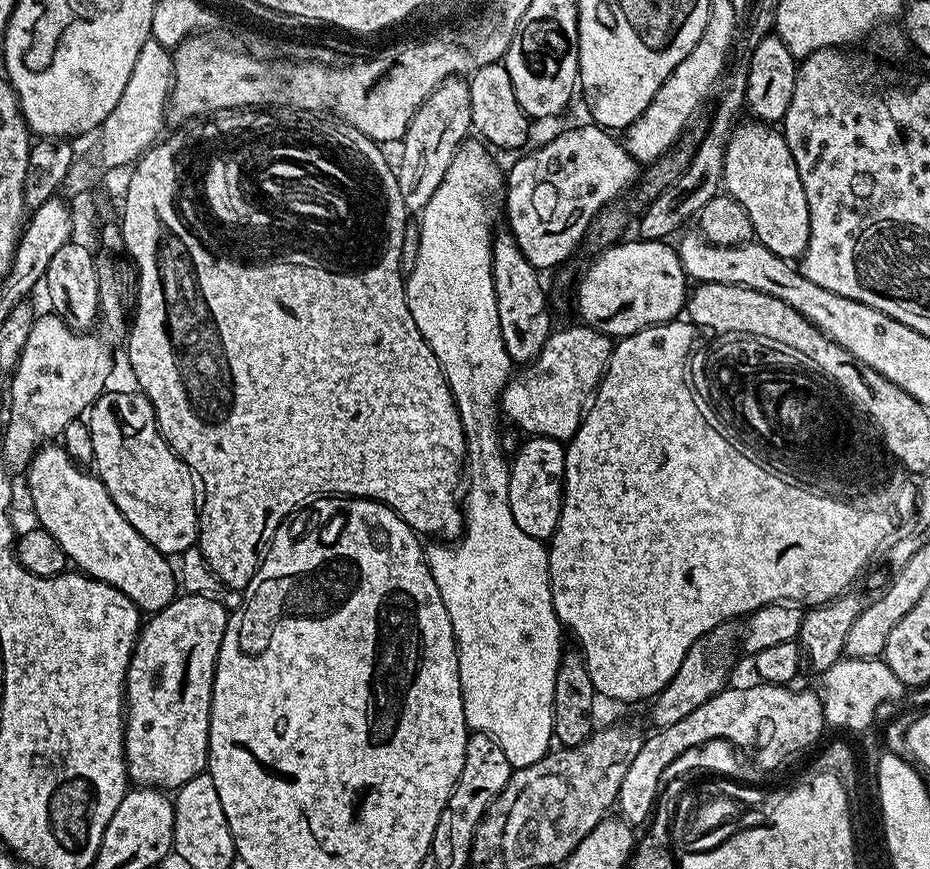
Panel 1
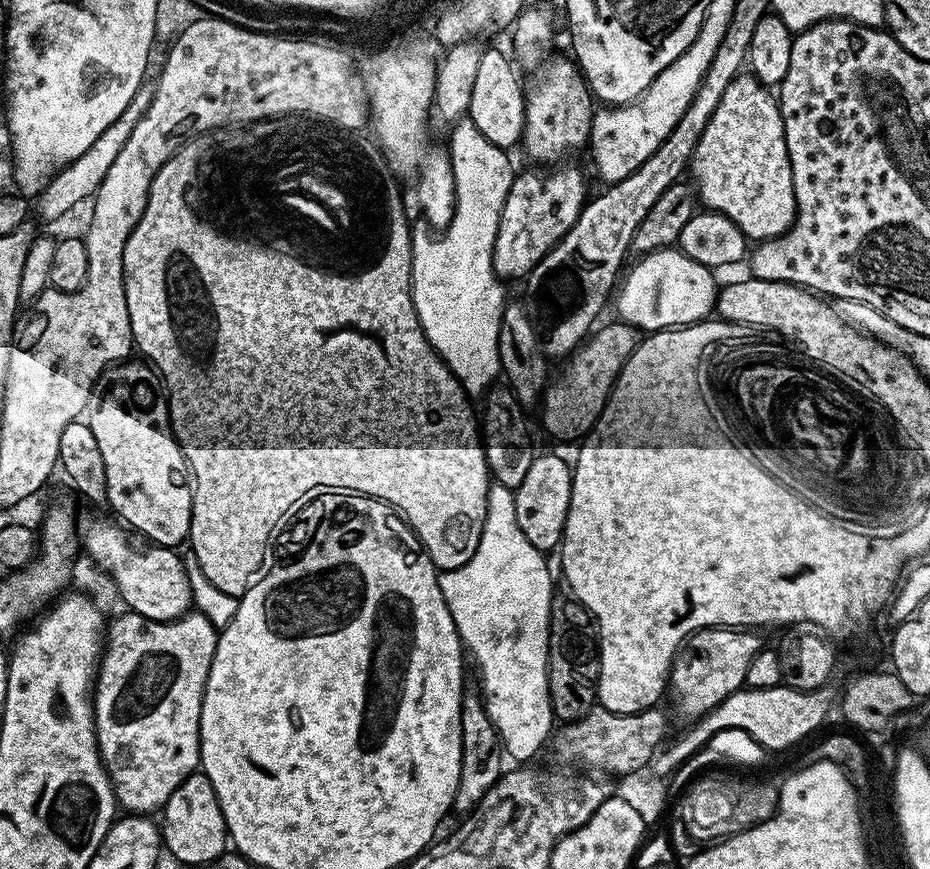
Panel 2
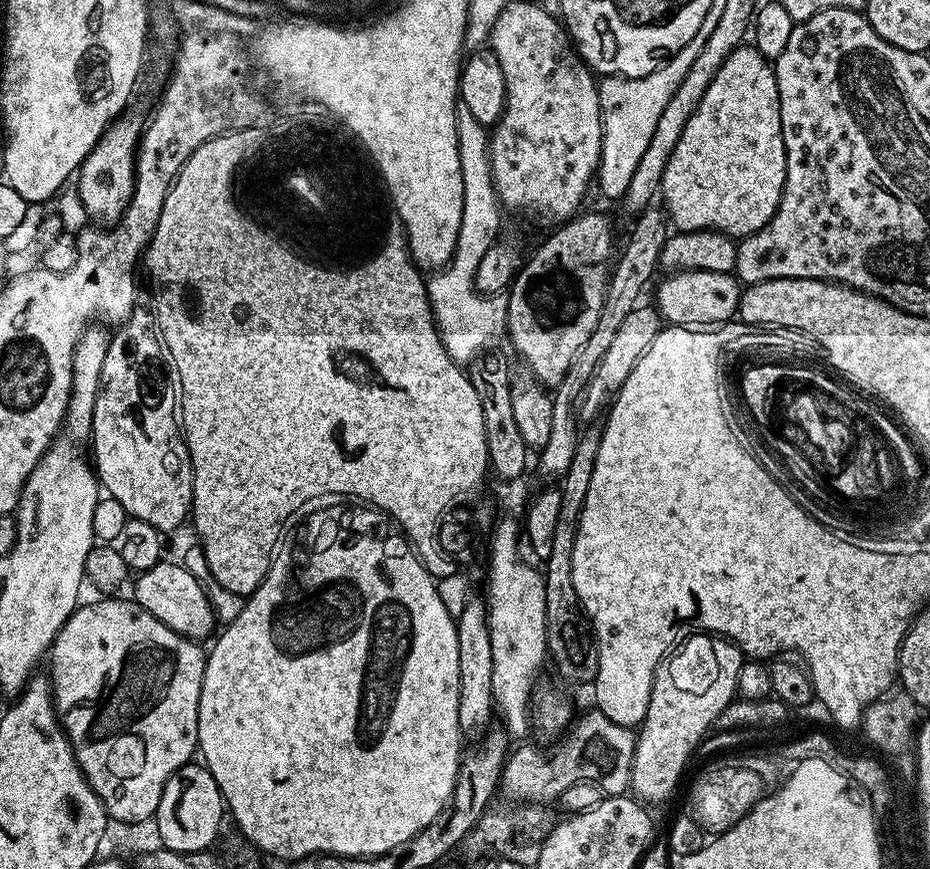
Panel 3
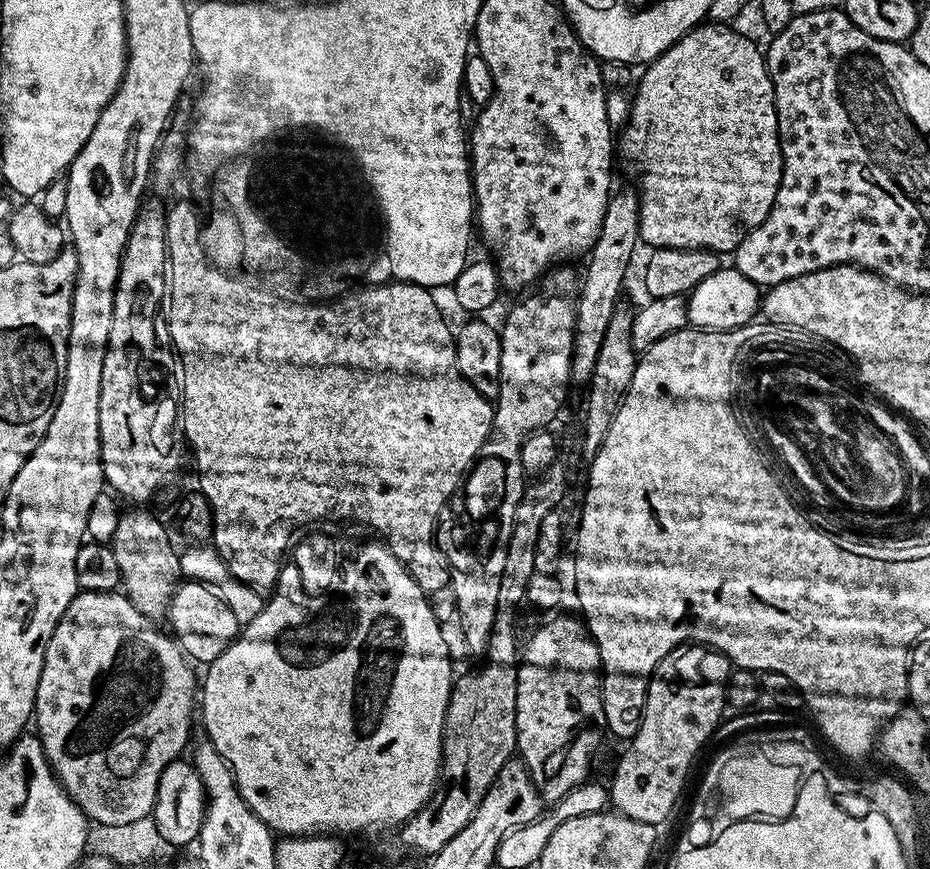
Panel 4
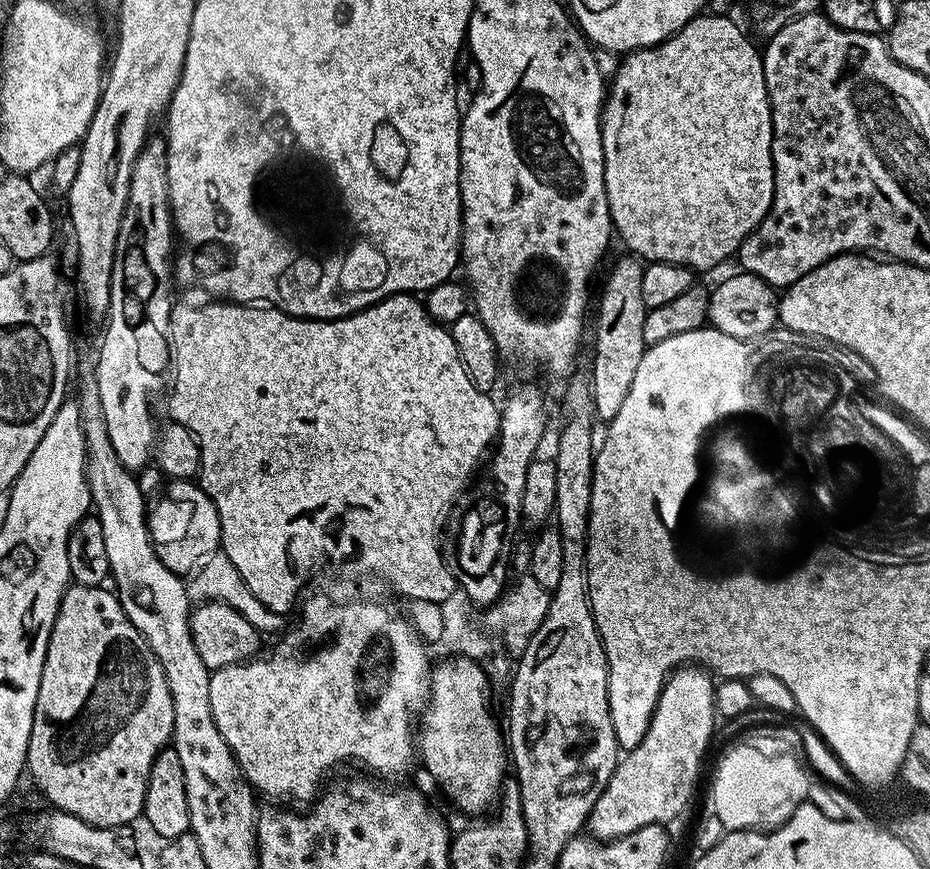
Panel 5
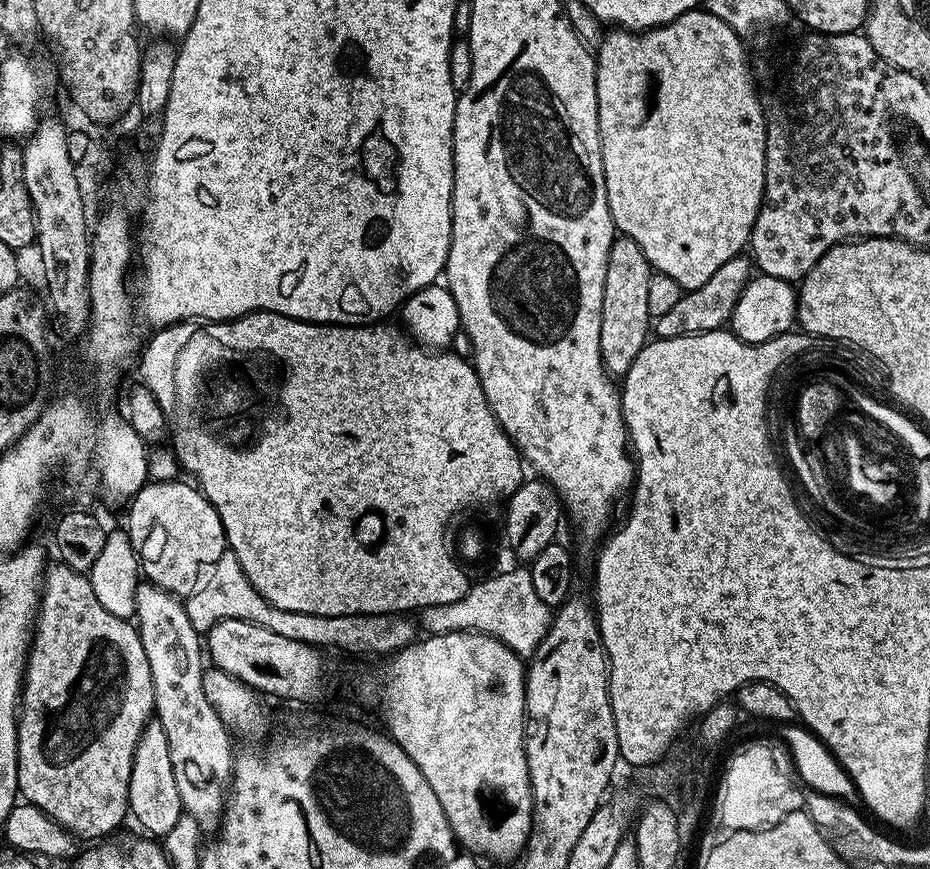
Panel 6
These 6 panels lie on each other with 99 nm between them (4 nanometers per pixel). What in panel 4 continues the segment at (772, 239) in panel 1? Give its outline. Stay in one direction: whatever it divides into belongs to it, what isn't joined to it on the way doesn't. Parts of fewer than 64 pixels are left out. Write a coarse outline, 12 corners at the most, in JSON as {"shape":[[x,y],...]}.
{"shape":[[704,22],[618,132],[649,249],[736,247],[782,182],[765,53]]}

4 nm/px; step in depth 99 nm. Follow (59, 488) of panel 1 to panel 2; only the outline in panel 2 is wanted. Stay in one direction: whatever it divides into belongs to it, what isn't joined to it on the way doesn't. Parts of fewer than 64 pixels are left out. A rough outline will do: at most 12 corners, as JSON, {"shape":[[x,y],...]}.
{"shape":[[119,523],[83,525],[82,548],[119,599],[151,620],[192,608],[181,553],[135,552]]}

